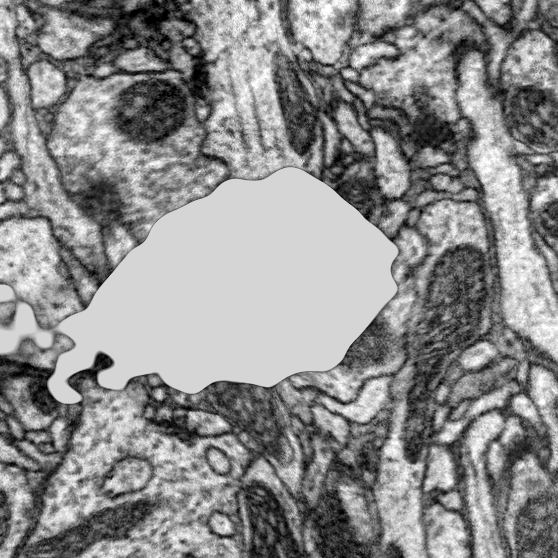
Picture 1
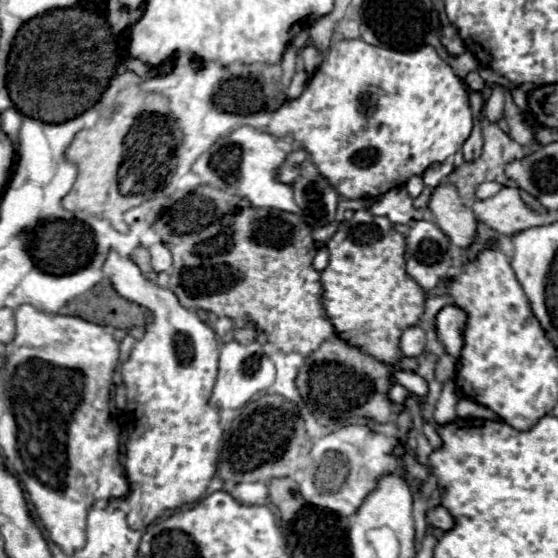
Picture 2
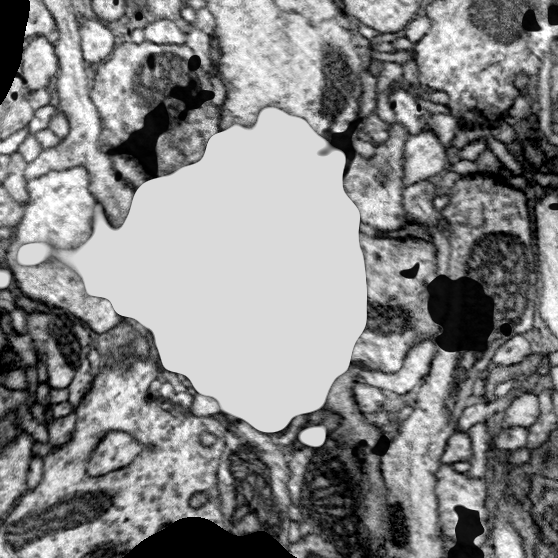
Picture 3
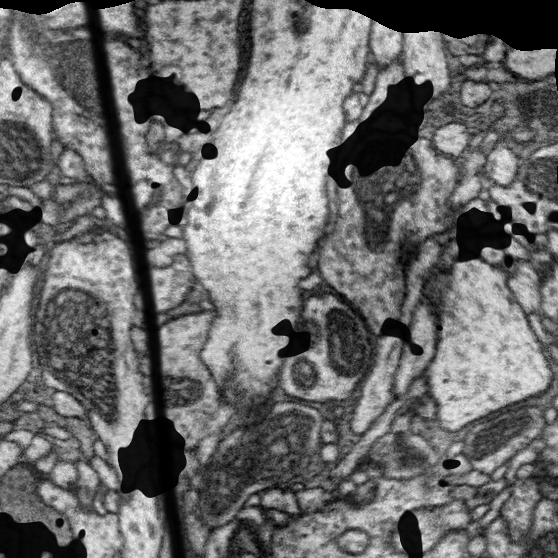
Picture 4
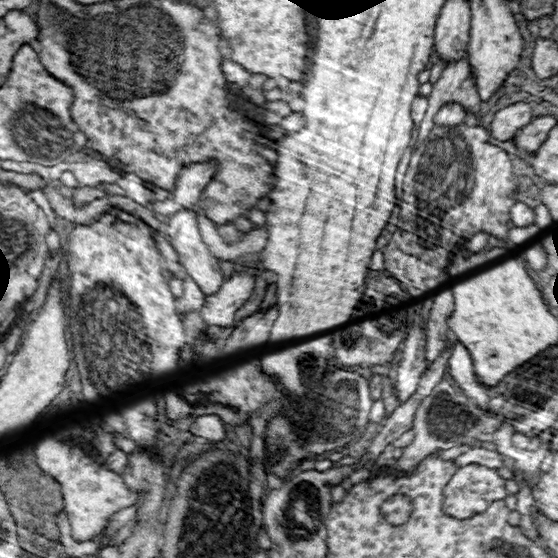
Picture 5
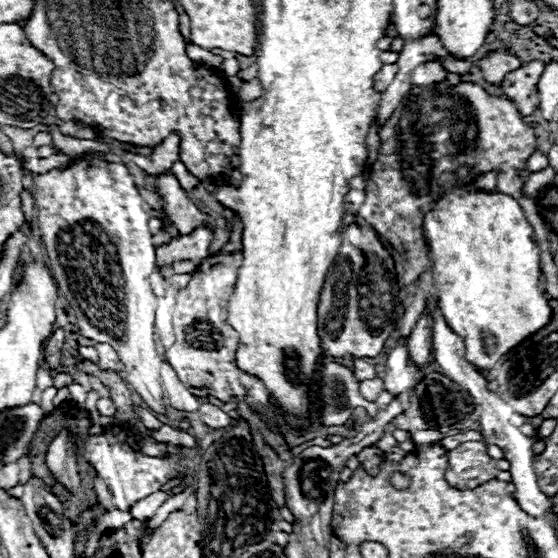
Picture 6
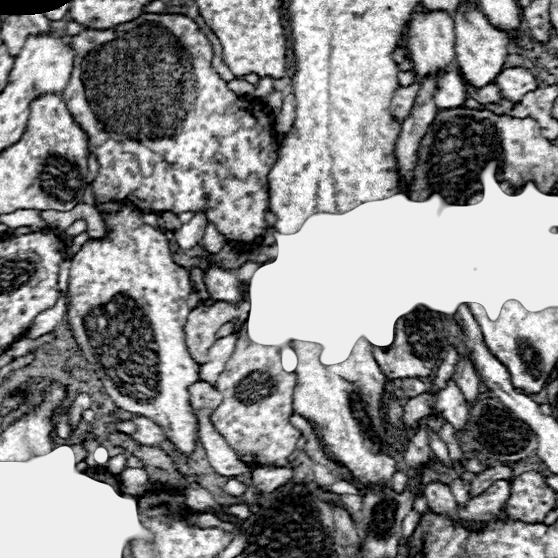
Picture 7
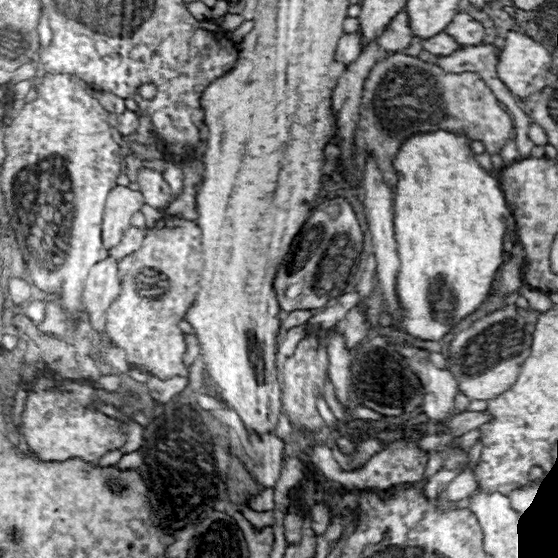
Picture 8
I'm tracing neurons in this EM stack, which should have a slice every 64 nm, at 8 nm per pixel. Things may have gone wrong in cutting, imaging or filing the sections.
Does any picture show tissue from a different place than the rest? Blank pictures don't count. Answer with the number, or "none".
2

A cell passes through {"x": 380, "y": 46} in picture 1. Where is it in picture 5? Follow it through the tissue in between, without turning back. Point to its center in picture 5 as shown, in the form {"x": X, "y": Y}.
{"x": 237, "y": 78}

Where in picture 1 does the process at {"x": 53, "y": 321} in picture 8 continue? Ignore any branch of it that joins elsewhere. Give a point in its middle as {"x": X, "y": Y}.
{"x": 478, "y": 355}

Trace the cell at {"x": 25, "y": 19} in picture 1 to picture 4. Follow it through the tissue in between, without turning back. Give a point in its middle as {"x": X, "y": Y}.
{"x": 474, "y": 95}

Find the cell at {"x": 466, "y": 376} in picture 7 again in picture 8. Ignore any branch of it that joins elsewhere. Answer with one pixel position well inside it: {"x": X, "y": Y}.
{"x": 353, "y": 327}

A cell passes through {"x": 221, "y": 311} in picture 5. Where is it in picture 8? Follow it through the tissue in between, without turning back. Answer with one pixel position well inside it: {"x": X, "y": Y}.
{"x": 121, "y": 205}

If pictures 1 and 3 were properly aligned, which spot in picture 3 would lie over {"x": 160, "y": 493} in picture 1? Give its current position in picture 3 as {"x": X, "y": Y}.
{"x": 143, "y": 473}

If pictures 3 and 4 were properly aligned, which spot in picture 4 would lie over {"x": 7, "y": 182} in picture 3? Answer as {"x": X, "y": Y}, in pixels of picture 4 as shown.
{"x": 536, "y": 281}

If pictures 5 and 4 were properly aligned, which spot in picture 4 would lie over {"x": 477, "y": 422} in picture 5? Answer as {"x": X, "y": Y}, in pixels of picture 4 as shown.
{"x": 435, "y": 462}

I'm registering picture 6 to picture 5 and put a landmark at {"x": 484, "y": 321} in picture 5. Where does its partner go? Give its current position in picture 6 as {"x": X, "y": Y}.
{"x": 485, "y": 310}

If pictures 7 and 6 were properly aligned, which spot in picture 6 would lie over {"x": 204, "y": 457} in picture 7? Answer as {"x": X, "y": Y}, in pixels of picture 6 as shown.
{"x": 160, "y": 389}

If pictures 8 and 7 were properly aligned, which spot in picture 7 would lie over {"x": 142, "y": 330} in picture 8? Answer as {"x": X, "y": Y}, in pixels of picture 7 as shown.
{"x": 247, "y": 430}

